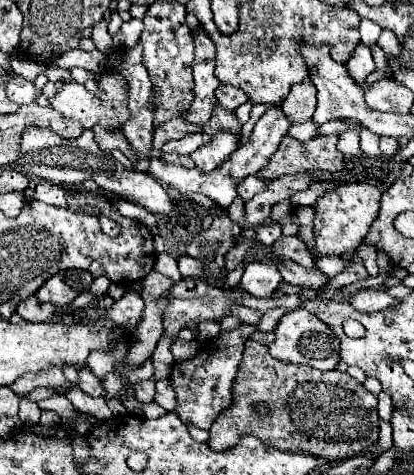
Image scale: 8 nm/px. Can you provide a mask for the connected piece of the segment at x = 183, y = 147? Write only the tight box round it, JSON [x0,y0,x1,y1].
[162,134,210,154]

